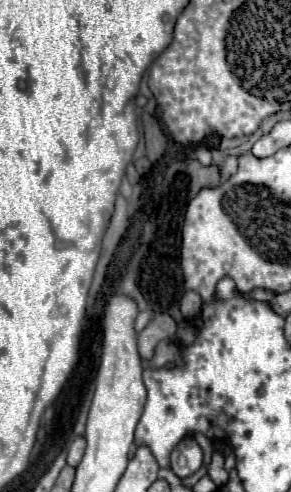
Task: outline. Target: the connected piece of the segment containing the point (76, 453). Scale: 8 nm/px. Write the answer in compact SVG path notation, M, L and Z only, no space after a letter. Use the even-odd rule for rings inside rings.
M75 438L69 446L69 456L67 456L67 464L69 466L77 466L79 460L83 458L83 450L85 450L85 438Z

